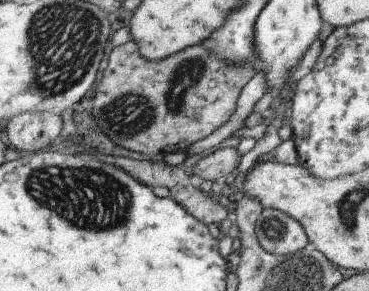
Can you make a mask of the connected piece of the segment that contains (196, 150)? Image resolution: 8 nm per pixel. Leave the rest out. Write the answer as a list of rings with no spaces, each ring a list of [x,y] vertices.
[[[258,68],[256,76],[252,78],[251,83],[244,88],[243,95],[240,96],[239,107],[235,110],[235,114],[223,127],[218,128],[214,134],[208,136],[200,142],[193,144],[186,152],[188,156],[202,156],[214,148],[218,148],[226,138],[232,136],[234,132],[244,128],[246,118],[254,112],[254,106],[258,104],[258,100],[264,98],[264,94],[268,92],[268,80],[266,80],[268,70]]]

